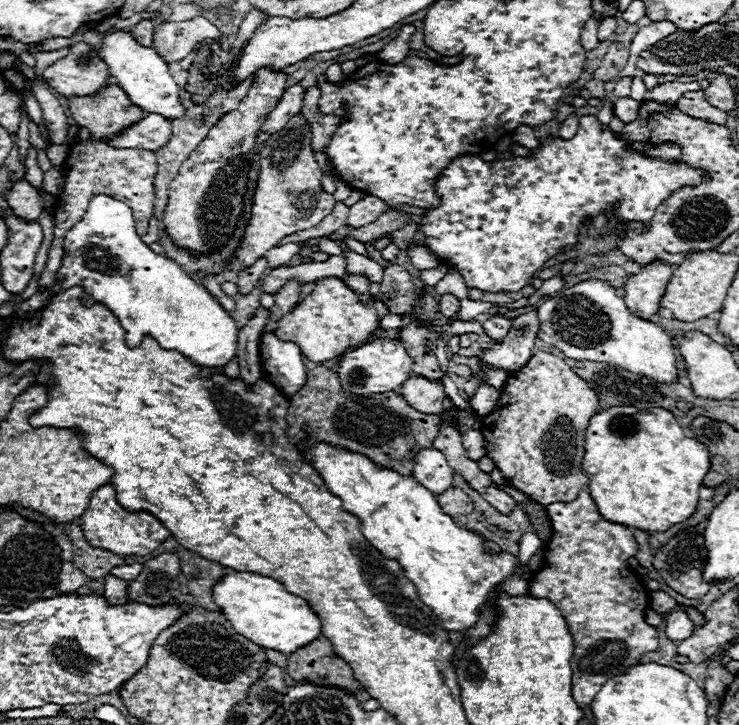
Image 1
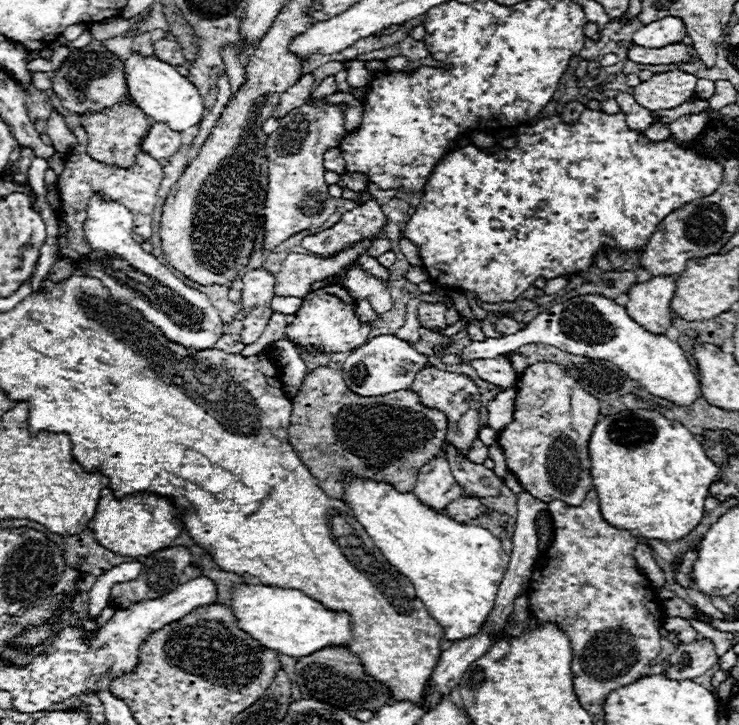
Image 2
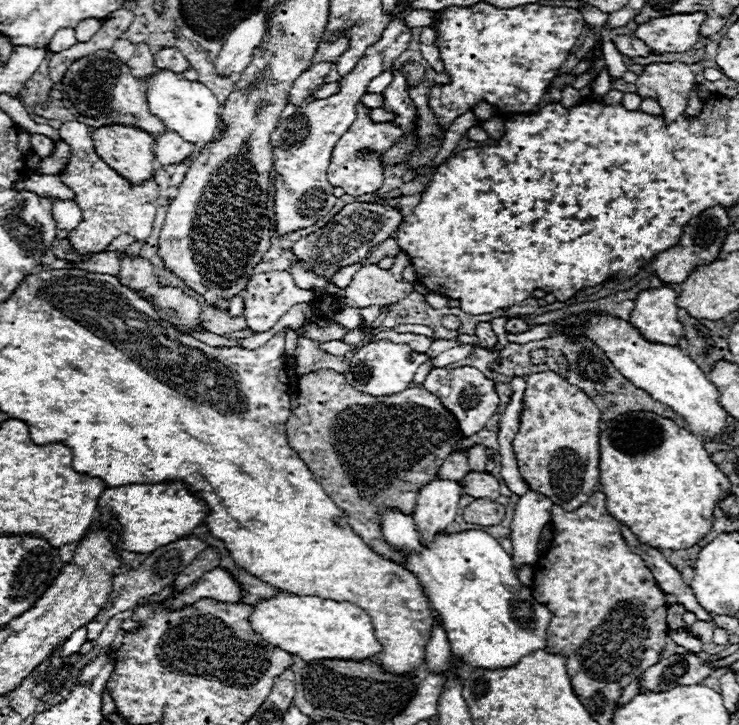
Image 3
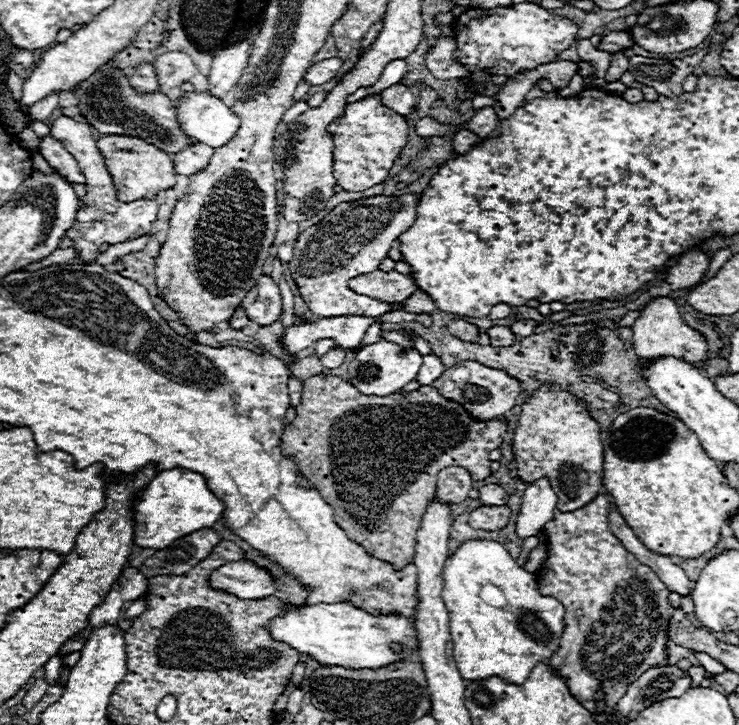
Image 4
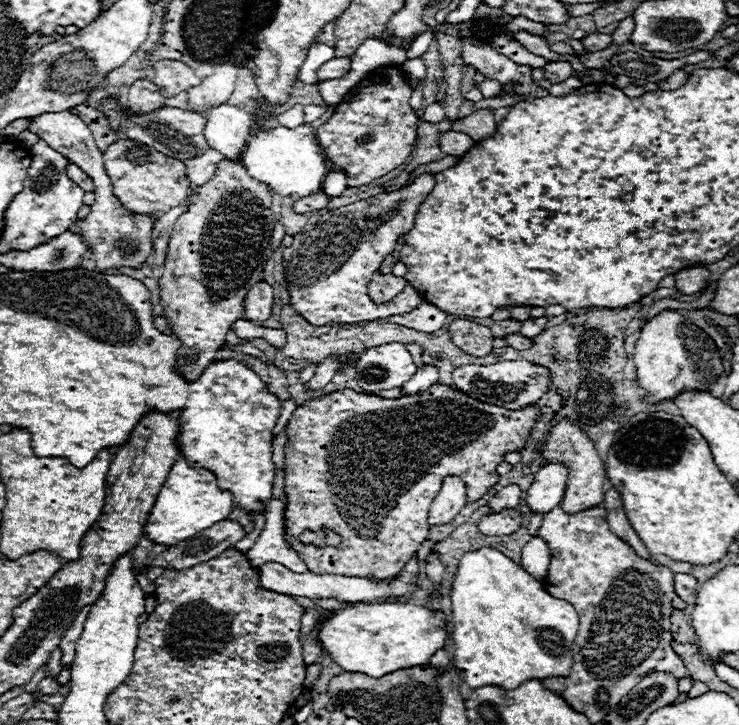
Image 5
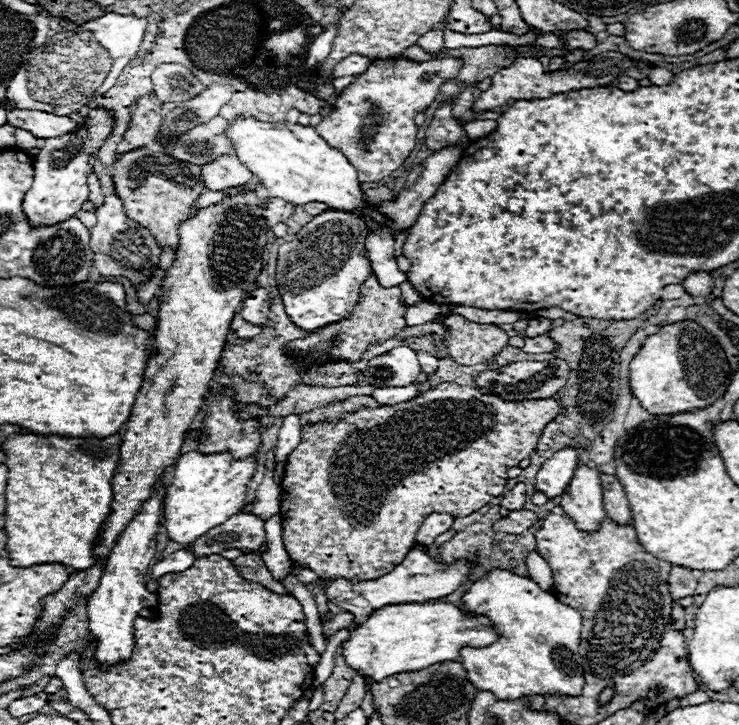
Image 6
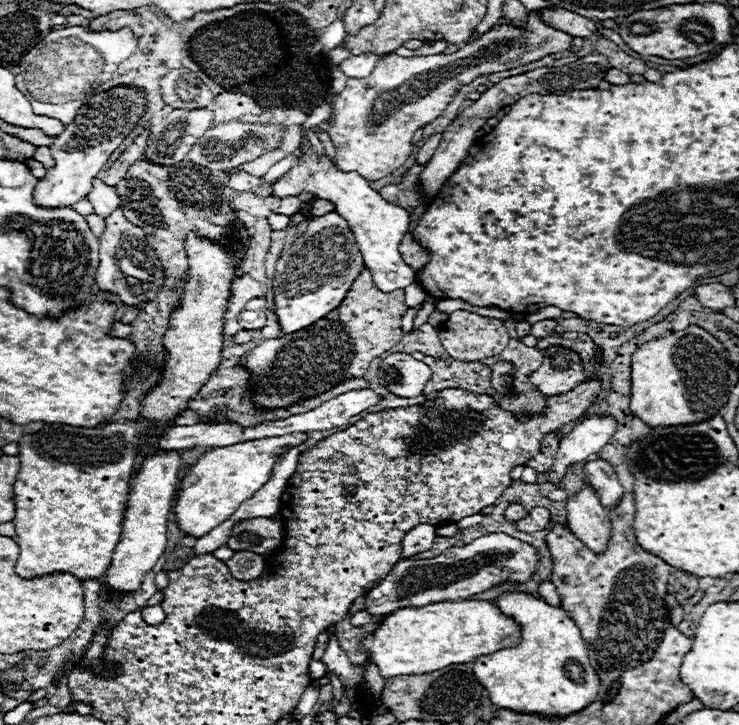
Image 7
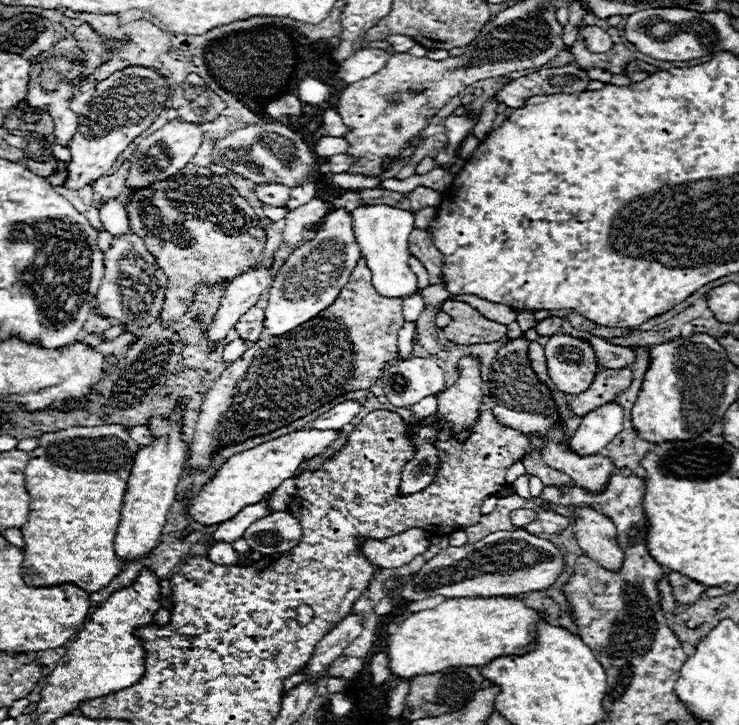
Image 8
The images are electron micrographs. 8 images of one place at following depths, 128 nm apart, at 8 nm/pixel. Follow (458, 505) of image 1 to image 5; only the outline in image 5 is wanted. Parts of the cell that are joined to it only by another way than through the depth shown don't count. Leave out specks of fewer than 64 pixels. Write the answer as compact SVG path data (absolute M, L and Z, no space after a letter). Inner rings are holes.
M506 508L496 514L486 514L480 520L478 530L486 536L506 536L506 534L516 532L520 528L520 524L522 524L522 514L518 510Z

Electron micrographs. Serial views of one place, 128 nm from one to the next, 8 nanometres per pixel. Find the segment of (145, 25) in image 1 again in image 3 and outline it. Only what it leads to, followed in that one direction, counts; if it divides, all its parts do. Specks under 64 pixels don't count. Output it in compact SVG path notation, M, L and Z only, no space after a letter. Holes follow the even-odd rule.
M138 44L134 48L134 54L132 58L128 60L128 66L132 70L132 74L138 78L138 80L144 80L146 74L150 74L154 70L154 52L150 50L148 44Z

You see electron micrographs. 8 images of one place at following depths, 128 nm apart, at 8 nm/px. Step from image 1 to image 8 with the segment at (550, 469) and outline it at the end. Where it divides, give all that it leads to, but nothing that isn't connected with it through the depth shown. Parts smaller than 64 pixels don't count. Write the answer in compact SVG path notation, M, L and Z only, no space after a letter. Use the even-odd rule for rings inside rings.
M582 506L580 518L574 520L572 530L578 540L578 546L602 568L620 568L624 556L620 554L616 542L616 526L608 516L590 506Z

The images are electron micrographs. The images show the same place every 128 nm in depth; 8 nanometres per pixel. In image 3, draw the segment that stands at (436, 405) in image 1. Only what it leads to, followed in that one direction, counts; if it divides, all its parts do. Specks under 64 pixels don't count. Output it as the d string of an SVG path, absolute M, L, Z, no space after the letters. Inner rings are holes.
M464 366L464 368L432 368L426 376L426 380L422 382L422 388L428 390L430 394L434 394L444 408L448 408L454 418L458 420L460 426L460 434L464 438L474 436L476 432L480 432L486 426L486 420L496 414L498 408L498 394L494 390L494 382L488 380L486 376L482 376L480 370ZM452 452L444 464L440 466L438 470L438 476L444 476L448 480L456 480L460 482L462 476L466 476L470 472L470 466L468 466L468 458L466 458L466 452Z

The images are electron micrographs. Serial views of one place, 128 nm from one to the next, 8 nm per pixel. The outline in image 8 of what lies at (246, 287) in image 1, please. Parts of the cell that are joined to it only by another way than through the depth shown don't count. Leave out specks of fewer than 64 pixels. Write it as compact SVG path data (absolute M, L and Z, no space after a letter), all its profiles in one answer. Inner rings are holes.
M258 306L248 308L244 312L244 316L240 316L240 320L236 324L236 330L238 330L240 338L258 342L262 330L264 330L264 310L258 308Z

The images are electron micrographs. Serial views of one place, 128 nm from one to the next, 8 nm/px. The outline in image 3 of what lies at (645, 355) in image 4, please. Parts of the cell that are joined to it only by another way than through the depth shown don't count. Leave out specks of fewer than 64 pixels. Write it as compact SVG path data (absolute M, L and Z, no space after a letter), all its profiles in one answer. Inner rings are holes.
M670 284L638 292L634 298L630 324L636 324L642 336L648 336L648 340L678 344L678 340L684 336L684 328L676 318L676 298L678 294Z

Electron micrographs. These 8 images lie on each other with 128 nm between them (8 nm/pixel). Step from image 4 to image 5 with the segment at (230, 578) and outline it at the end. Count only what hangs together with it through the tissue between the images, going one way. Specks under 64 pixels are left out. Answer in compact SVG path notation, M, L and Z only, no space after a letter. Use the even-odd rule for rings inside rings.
M412 558L406 564L406 568L402 570L402 574L398 574L398 578L392 584L376 584L374 580L368 580L368 578L348 578L348 576L344 578L344 576L336 576L336 574L324 574L324 576L312 574L312 572L296 574L296 572L288 570L286 566L278 564L278 562L266 562L266 564L258 566L258 584L260 584L260 588L270 590L270 592L278 592L278 594L306 596L306 598L334 596L334 598L346 600L350 604L356 604L356 602L370 602L370 600L376 600L376 598L388 596L388 594L406 594L406 592L412 592L414 590L412 582L414 582L416 574L418 574L418 562L416 562L416 558Z

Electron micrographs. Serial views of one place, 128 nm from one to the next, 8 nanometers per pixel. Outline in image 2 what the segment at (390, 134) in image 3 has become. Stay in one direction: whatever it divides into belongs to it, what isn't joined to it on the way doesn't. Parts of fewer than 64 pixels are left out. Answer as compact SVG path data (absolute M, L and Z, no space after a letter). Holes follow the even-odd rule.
M344 172L342 174L344 176L344 180L342 180L342 188L346 186L346 188L350 188L350 190L354 190L354 192L360 192L360 190L366 190L368 188L368 180L366 180L366 176L362 176L362 174L350 174L350 172Z

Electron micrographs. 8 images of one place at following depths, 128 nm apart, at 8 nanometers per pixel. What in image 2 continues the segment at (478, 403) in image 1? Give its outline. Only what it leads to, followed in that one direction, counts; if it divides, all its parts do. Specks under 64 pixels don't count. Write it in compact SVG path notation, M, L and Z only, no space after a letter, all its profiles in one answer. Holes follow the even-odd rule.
M516 387L501 391L494 400L490 400L486 404L488 410L488 426L492 430L500 430L504 428L510 420L512 420L512 410L516 399Z

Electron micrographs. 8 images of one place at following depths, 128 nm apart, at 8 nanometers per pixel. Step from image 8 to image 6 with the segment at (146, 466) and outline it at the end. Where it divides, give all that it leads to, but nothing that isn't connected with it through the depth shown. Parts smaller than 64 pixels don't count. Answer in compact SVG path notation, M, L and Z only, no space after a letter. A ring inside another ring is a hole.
M158 482L152 498L142 504L142 510L120 534L116 546L108 556L108 562L104 564L100 584L88 598L88 642L98 642L94 650L94 660L100 664L100 668L108 670L110 666L128 662L134 650L134 618L140 614L142 608L150 608L158 602L158 596L146 590L146 572L150 570L152 558L156 554L156 534L162 520L164 492L166 486Z

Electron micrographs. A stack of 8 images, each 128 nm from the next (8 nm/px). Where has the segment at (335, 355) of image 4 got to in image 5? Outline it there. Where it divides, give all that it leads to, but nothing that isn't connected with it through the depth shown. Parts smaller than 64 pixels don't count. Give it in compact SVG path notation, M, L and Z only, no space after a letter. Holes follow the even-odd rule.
M422 302L418 308L414 308L414 312L404 314L404 316L390 316L386 318L386 322L390 324L400 324L400 326L408 326L420 332L436 332L442 328L442 322L446 320L448 314L440 312L433 304ZM326 358L326 360L318 366L318 370L316 370L314 378L310 380L310 388L320 388L320 386L328 384L328 382L332 380L332 376L336 374L336 370L338 370L342 364L344 364L342 360L336 360L336 358Z

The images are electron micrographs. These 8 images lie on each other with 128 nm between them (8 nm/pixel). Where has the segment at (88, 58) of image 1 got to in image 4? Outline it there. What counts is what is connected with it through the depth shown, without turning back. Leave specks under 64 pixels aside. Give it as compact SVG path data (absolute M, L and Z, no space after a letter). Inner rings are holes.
M112 62L98 68L88 80L80 82L72 94L78 98L78 108L88 124L100 134L122 134L122 136L138 136L146 142L152 142L166 154L180 152L192 138L184 136L176 120L174 106L168 96L162 92L140 94L130 86L130 80L122 74L122 70L114 68Z

